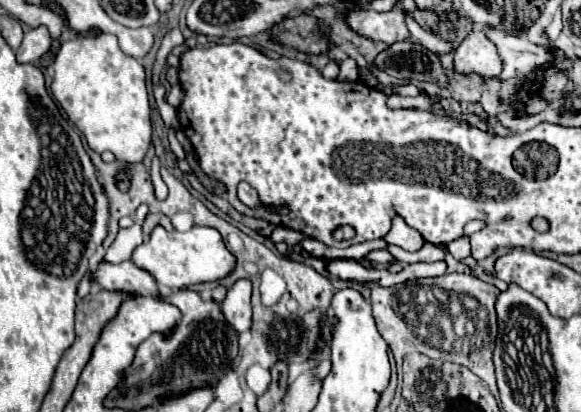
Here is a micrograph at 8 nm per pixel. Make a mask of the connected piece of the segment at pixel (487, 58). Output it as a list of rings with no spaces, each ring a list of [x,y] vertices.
[[[470,31],[454,53],[454,73],[470,77],[472,73],[482,79],[494,79],[502,73],[502,59],[496,45],[484,35],[484,31]]]

